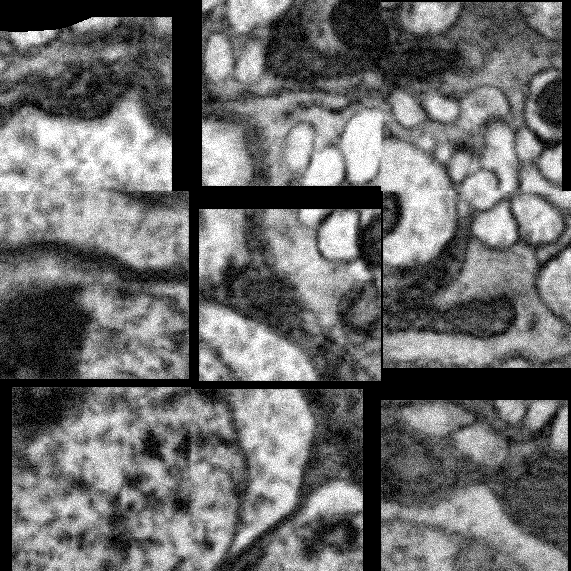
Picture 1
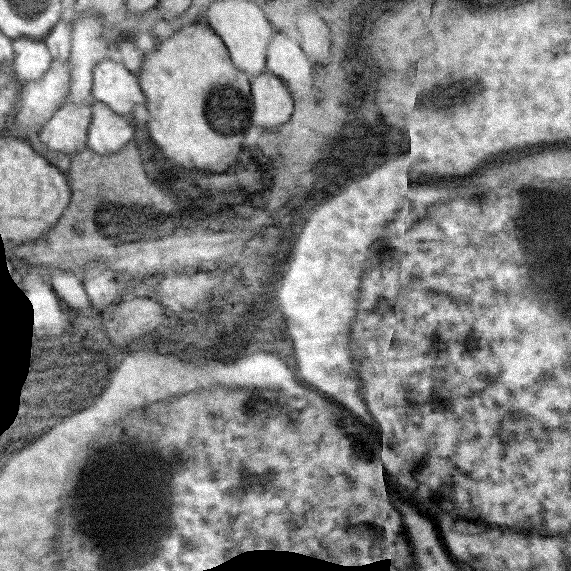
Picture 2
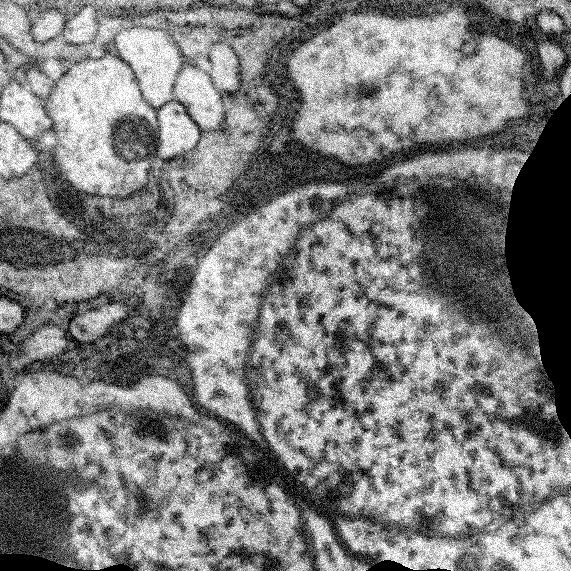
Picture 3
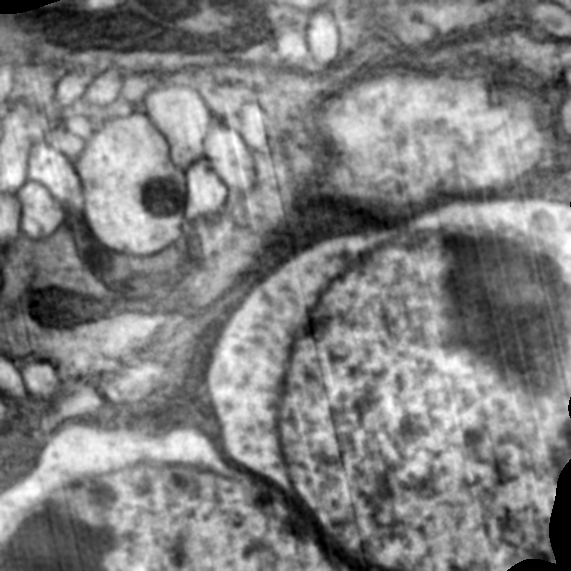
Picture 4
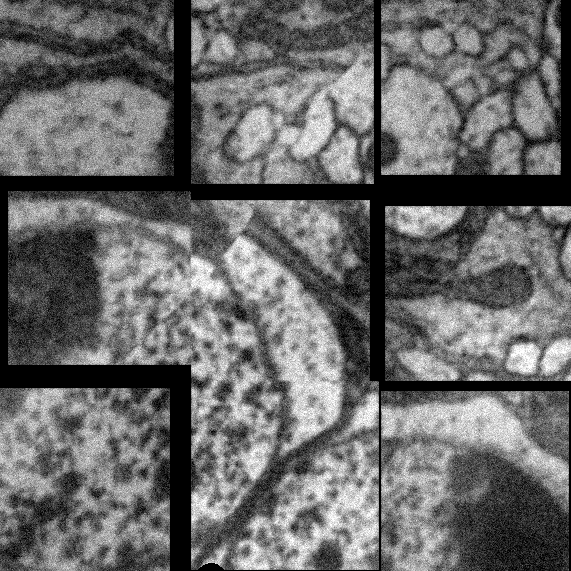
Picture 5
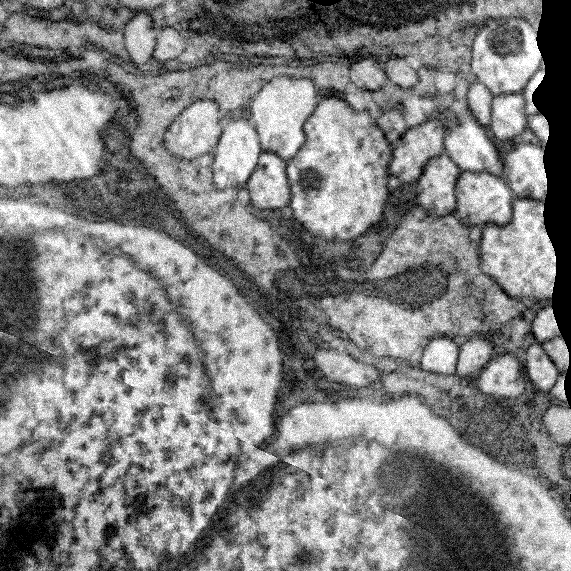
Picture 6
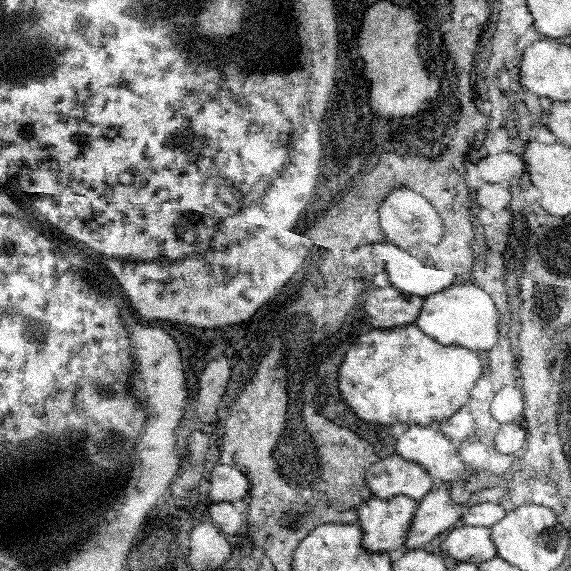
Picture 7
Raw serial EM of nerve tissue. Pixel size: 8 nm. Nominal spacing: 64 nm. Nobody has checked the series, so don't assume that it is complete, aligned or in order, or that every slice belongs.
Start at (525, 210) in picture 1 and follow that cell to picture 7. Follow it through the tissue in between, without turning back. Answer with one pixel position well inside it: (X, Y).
(385, 523)

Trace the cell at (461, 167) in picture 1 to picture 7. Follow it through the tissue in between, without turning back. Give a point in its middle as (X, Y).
(458, 428)

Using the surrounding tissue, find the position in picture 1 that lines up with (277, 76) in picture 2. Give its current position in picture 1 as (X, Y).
(331, 213)

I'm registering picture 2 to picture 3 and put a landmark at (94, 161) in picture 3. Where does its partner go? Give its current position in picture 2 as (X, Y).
(189, 137)

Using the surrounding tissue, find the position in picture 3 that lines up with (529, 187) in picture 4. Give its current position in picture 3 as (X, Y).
(500, 135)

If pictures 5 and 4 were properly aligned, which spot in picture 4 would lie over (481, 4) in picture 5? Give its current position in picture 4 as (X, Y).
(53, 58)

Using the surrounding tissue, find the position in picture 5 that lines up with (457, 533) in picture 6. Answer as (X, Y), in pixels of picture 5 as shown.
(528, 532)

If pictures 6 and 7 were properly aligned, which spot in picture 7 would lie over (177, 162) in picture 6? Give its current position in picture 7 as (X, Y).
(381, 209)

